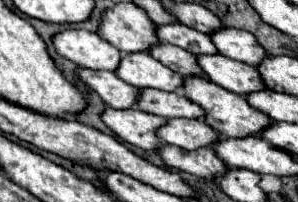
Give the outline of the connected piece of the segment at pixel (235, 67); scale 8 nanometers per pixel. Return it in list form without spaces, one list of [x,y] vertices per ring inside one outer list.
[[[221,54],[197,56],[197,58],[207,78],[229,92],[247,96],[251,92],[259,92],[267,88],[255,66],[247,66],[237,60],[229,60],[227,56],[221,56]]]

